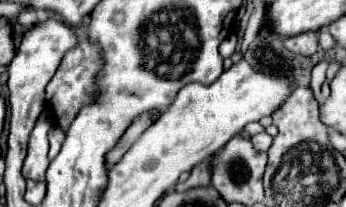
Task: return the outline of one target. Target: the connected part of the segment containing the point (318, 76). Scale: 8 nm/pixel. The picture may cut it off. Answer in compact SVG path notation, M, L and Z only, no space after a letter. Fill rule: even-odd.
M320 62L320 64L316 64L316 68L312 70L312 84L310 84L310 88L312 88L316 100L320 98L320 88L322 88L324 78L326 78L326 68L328 68L328 64L326 64L326 62Z

